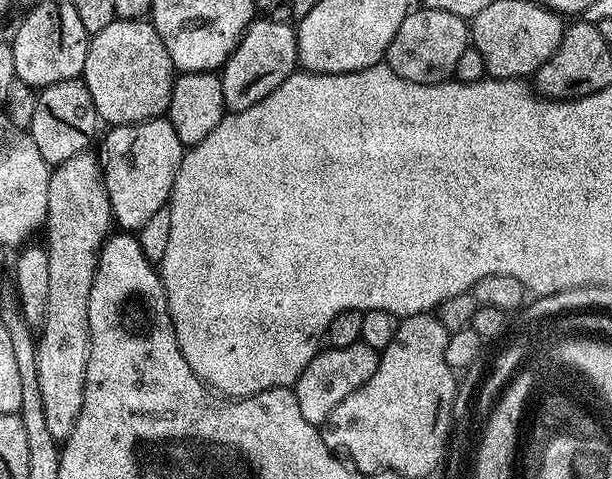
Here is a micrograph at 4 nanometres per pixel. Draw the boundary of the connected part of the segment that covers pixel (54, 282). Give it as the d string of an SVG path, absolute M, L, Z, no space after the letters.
M86 150L67 158L50 171L47 186L47 218L44 231L49 232L49 273L47 274L47 314L41 323L37 342L37 369L39 370L39 394L43 398L43 418L53 439L63 442L71 434L75 418L83 406L85 371L89 357L89 299L91 282L95 278L97 256L111 235L114 227L111 202L107 198L105 178L98 153Z

